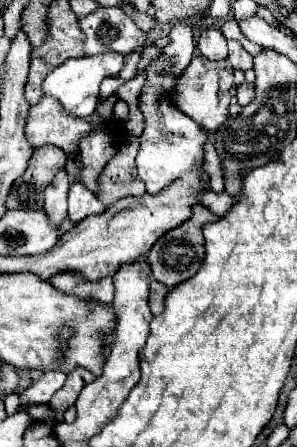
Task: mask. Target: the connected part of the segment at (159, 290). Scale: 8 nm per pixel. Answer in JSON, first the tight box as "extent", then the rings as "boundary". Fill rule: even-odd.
{"extent":[149,282,167,314],"boundary":[[[151,282],[151,292],[149,292],[149,308],[153,314],[159,314],[159,310],[163,310],[163,298],[167,294],[167,286],[159,284],[159,282]]]}

